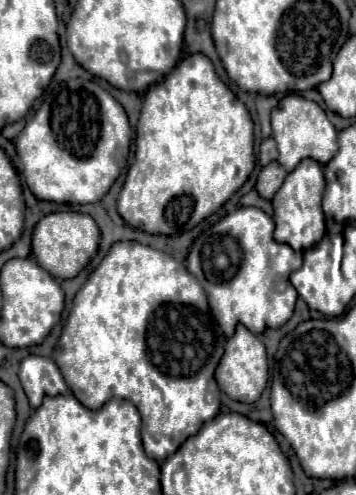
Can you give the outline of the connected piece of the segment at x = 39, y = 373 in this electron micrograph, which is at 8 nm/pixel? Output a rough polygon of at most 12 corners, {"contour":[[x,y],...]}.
{"contour":[[27,356],[19,380],[33,408],[69,392],[57,364]]}

